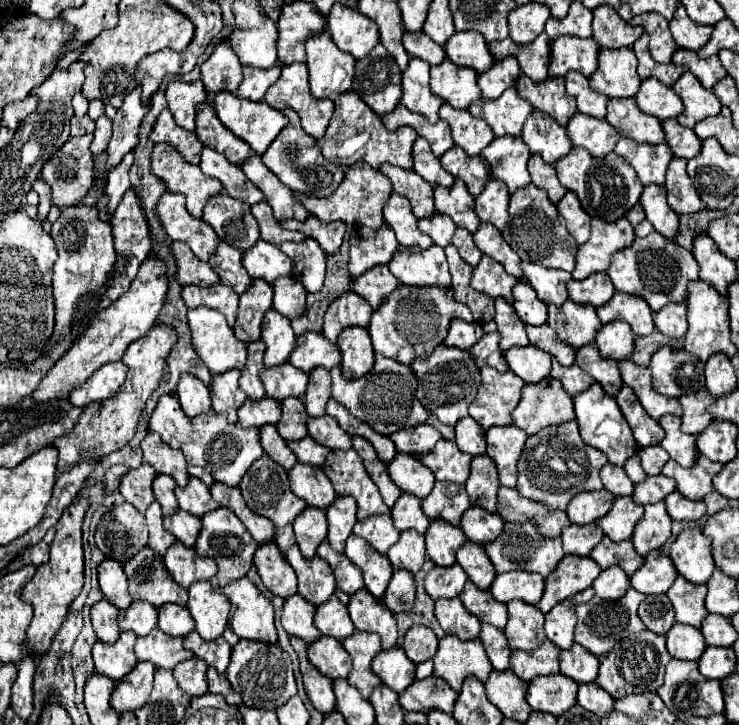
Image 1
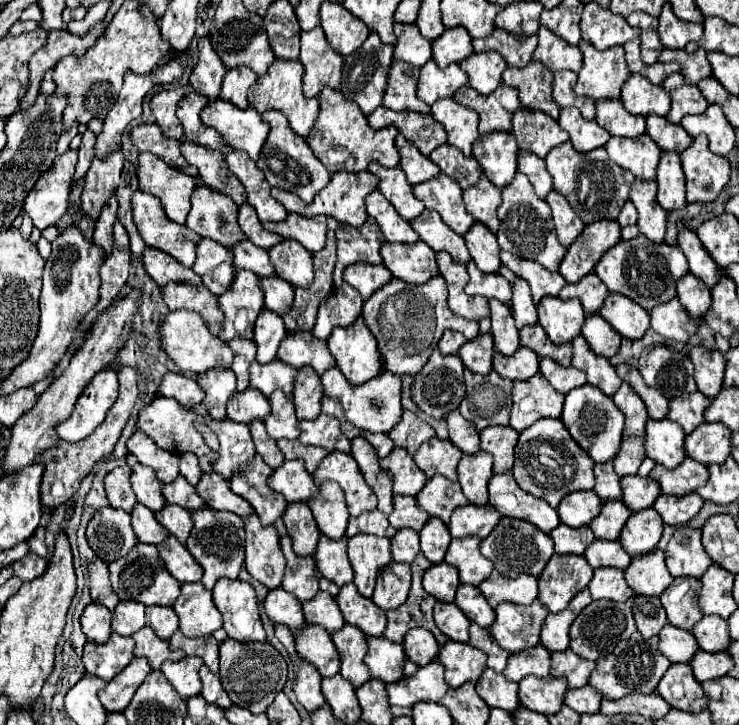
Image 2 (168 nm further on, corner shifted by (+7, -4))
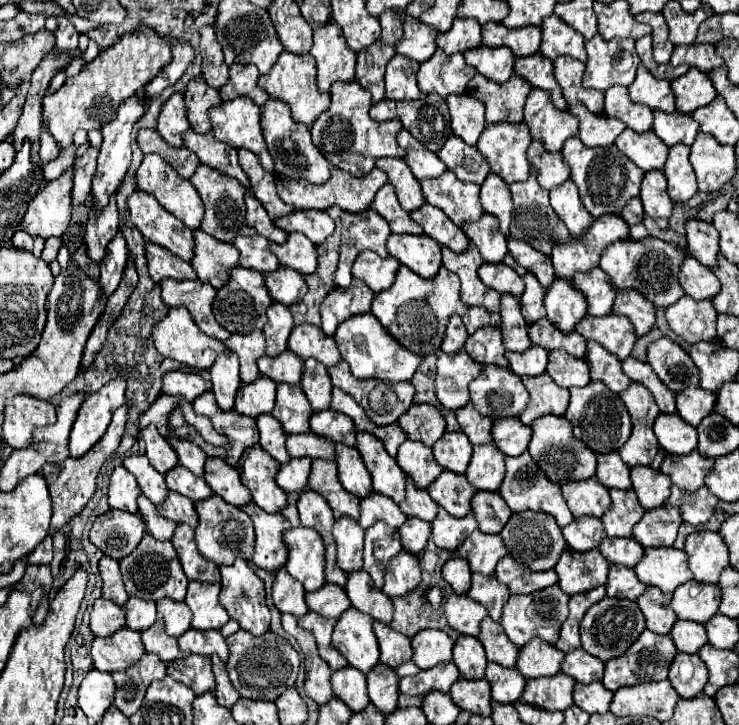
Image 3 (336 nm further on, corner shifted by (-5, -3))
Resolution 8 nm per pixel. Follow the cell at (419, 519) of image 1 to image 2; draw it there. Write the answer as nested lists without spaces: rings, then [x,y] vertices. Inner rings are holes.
[[[394,495],[394,511],[388,515],[390,525],[400,529],[400,527],[410,527],[414,531],[420,531],[424,523],[428,521],[428,515],[416,507],[416,497],[406,497],[406,495]]]

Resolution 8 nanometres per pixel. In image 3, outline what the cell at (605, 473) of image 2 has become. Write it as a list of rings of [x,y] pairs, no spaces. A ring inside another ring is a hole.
[[[598,454],[598,470],[596,478],[606,486],[606,488],[616,488],[616,490],[632,490],[632,480],[630,480],[630,468],[622,462],[620,454]]]

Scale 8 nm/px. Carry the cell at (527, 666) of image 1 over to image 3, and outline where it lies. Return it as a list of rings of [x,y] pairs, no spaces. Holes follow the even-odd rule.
[[[534,638],[528,642],[528,646],[520,648],[516,668],[524,678],[542,678],[542,676],[554,676],[560,672],[564,654],[556,650],[554,646],[540,642],[540,638]]]

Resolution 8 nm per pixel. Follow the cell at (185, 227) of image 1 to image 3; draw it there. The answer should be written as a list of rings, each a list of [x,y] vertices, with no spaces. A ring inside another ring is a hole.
[[[136,190],[128,198],[128,212],[132,224],[144,234],[148,242],[154,242],[182,260],[194,258],[194,234],[178,218],[174,218],[164,206],[150,194]]]

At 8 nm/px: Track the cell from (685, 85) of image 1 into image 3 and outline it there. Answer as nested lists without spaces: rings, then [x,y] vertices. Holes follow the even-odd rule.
[[[690,68],[684,76],[672,80],[672,90],[676,94],[676,110],[682,114],[692,114],[696,108],[708,106],[718,94],[712,86],[708,74]]]

